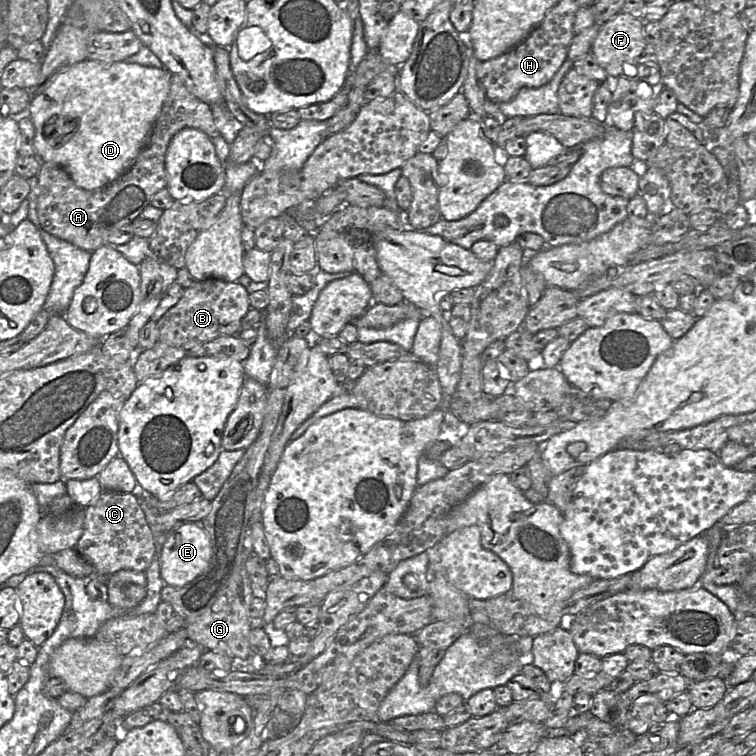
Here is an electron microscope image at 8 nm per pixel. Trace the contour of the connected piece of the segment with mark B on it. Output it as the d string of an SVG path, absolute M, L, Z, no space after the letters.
M214 278L196 281L193 286L184 289L184 294L179 302L171 307L156 323L159 331L159 341L169 346L183 349L188 353L188 351L192 351L217 337L238 335L241 328L241 320L250 308L249 293L239 283L226 282Z

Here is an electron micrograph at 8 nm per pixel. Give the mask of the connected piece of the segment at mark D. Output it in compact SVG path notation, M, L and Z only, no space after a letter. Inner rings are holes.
M84 60L55 77L40 94L32 95L27 115L35 127L35 156L41 162L62 167L76 186L85 190L102 188L123 176L148 144L153 127L166 101L172 74L166 68L148 67L126 61L102 63Z

